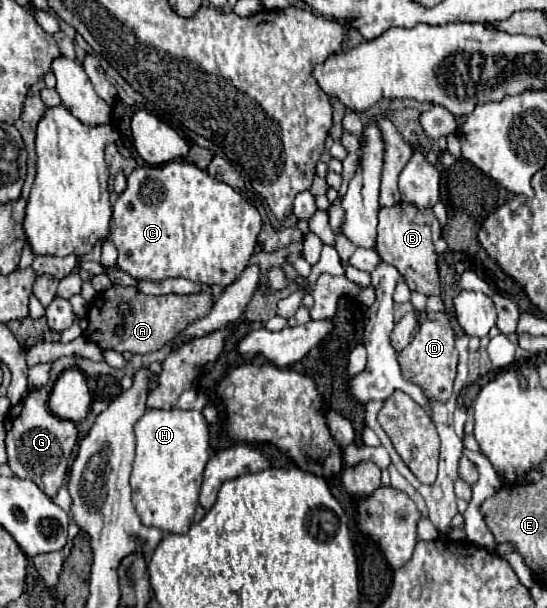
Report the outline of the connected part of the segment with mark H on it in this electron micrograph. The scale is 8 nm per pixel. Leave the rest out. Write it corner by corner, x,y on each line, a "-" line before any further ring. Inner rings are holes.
149,410
145,416
135,424
135,460
131,468
131,492
133,492
133,506
139,514
141,522
145,526
155,526
163,530
165,534
185,534
191,526
195,508
197,508
197,496
199,486
203,478
203,468
209,460
209,430
207,422
201,416
201,412
195,410

